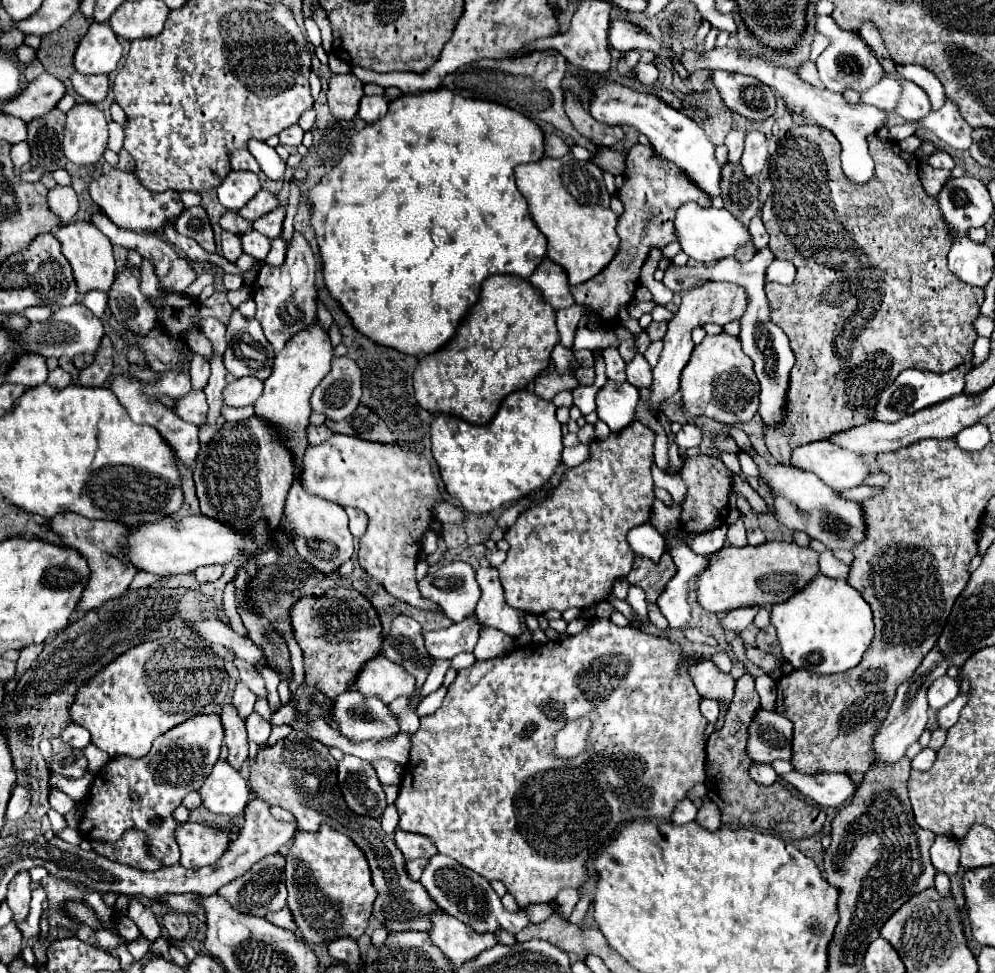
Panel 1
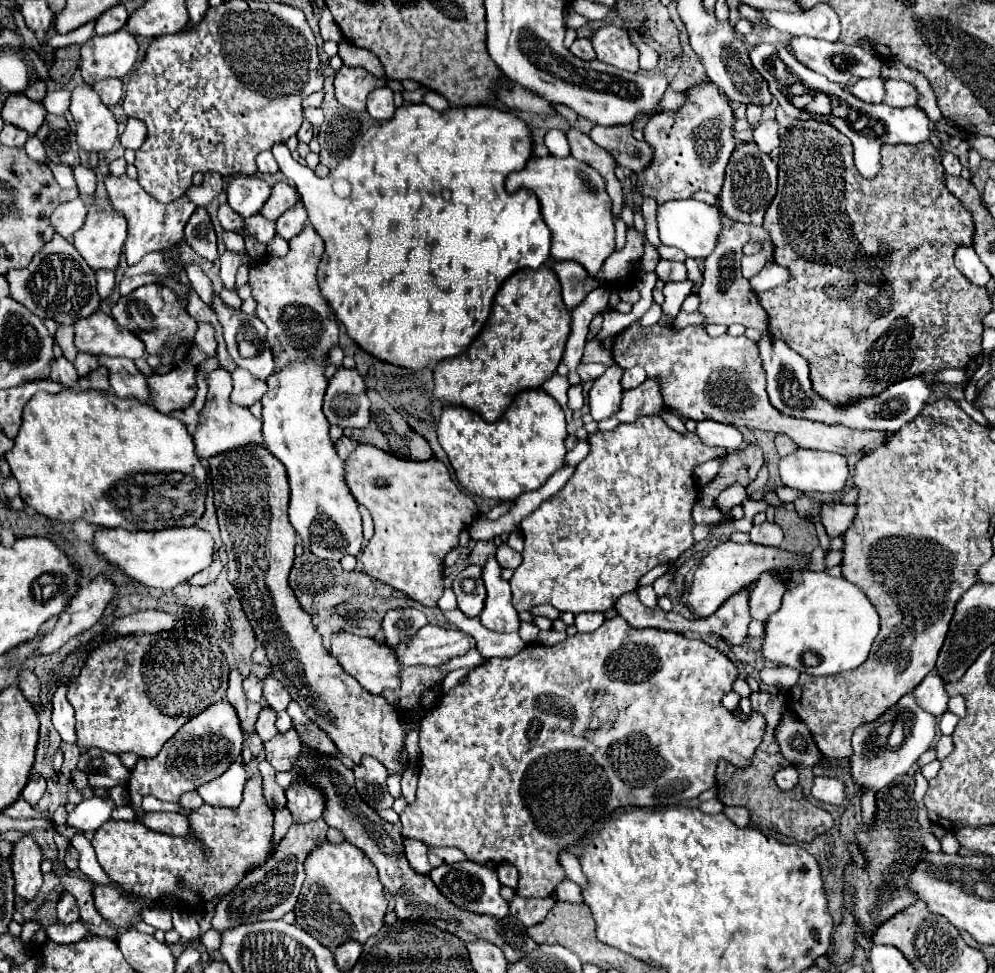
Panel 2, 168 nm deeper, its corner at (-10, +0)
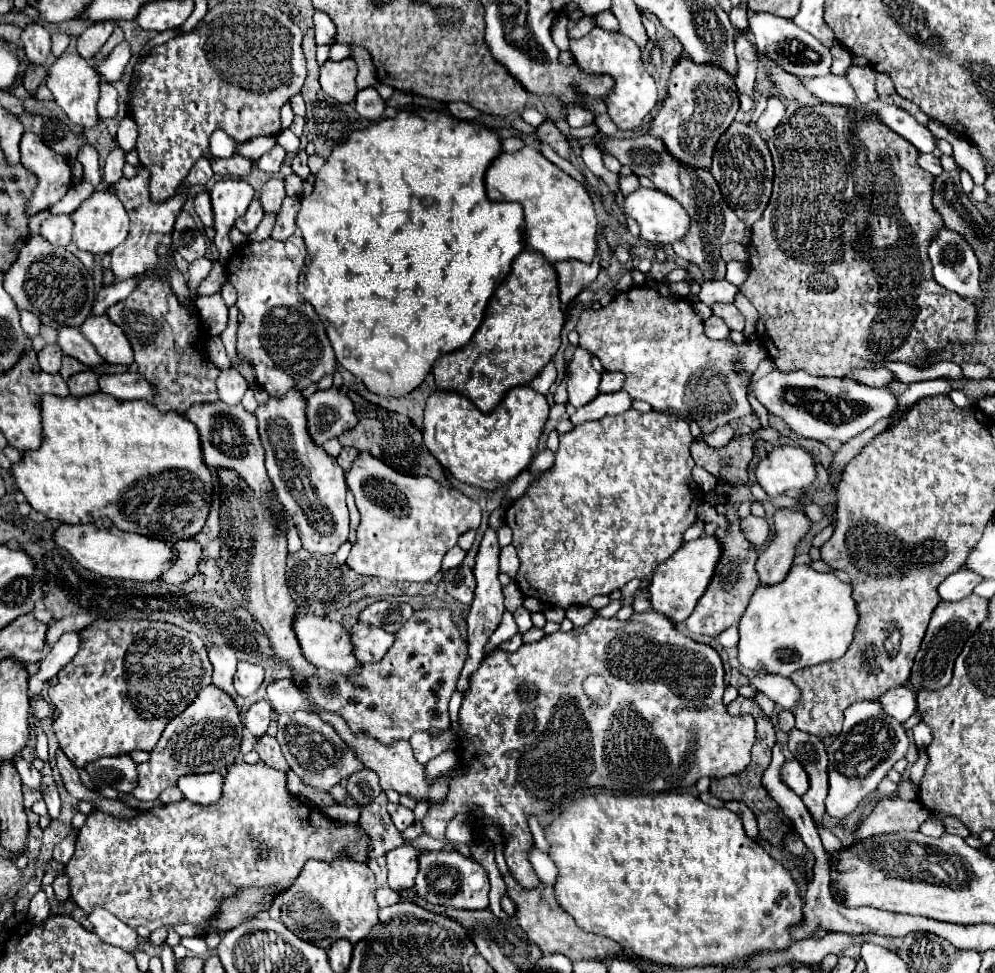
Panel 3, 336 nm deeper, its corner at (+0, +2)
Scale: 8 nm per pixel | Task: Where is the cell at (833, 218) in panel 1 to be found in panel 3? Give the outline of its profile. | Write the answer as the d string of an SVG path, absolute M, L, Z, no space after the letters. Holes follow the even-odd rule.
M803 106L793 116L779 122L775 134L767 140L767 146L773 156L775 178L773 178L773 194L767 204L767 210L753 224L751 232L751 260L749 260L749 276L741 286L741 292L749 298L749 302L759 312L757 322L757 340L773 358L779 370L805 370L813 376L849 376L857 368L881 368L885 362L905 362L909 366L929 366L929 356L933 352L941 352L951 342L975 344L977 342L977 312L975 306L957 294L939 286L931 272L931 260L927 254L927 246L931 238L939 230L943 230L943 218L939 218L939 210L931 204L933 194L933 176L917 166L919 150L911 146L907 140L895 136L887 126L881 126L877 120L861 122L857 126L849 126L845 120L843 106Z

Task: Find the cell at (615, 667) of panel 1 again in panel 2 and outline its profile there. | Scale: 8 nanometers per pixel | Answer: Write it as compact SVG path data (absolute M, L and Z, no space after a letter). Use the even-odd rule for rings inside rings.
M621 616L605 620L595 632L567 636L567 640L555 646L529 644L517 656L511 658L491 658L485 666L475 668L463 684L453 686L441 704L425 716L419 724L419 746L421 746L421 772L417 800L409 804L401 814L403 836L417 838L431 846L453 846L463 850L469 860L485 862L509 862L519 870L517 894L523 898L547 898L553 894L555 886L565 878L565 870L559 864L559 850L581 842L587 832L591 832L599 822L607 820L617 808L639 806L639 808L665 808L671 804L683 804L697 798L701 792L713 788L715 770L719 760L727 760L737 768L747 768L757 746L765 734L765 718L759 712L751 712L747 720L739 720L733 712L721 706L721 698L733 690L739 678L737 666L721 654L717 648L705 644L703 640L687 638L683 634L659 628L633 628ZM591 720L603 720L595 730L591 730Z

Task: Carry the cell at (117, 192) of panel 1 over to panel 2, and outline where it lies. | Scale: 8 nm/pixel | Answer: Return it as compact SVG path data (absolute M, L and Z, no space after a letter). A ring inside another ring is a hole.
M109 176L105 180L105 186L107 186L113 208L123 212L127 218L127 224L129 224L129 236L127 236L125 246L123 246L123 252L125 252L129 266L137 264L147 252L171 248L173 244L183 240L183 228L197 208L187 196L181 196L173 204L159 204L153 196L149 196L143 190L143 186L137 180L131 180L129 176L119 176L119 178Z

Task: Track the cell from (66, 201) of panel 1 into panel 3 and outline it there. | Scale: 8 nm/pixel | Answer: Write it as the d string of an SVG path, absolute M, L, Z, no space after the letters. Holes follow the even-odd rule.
M67 214L49 216L41 224L41 236L47 238L51 244L57 244L57 246L69 246L71 244L71 230L73 230L73 222L71 222L71 216L67 216Z

